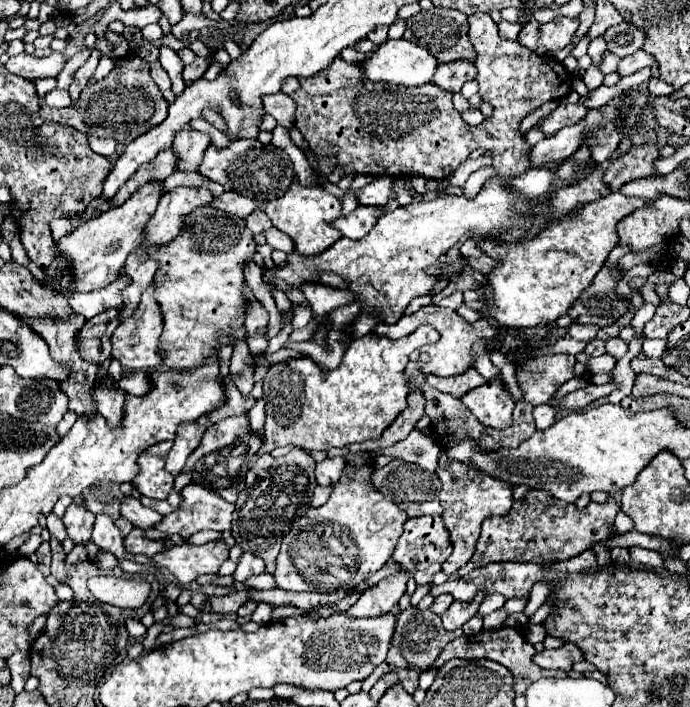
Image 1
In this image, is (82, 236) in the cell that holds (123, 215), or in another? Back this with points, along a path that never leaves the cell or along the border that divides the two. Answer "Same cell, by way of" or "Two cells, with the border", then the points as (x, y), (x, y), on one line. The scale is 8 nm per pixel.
Same cell, by way of (103, 228)

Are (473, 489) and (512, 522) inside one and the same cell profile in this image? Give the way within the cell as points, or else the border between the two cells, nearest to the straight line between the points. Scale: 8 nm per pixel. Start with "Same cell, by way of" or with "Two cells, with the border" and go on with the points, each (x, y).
Two cells, with the border (456, 576), (458, 570), (471, 560), (484, 520), (494, 516), (505, 516), (512, 509), (515, 501)

